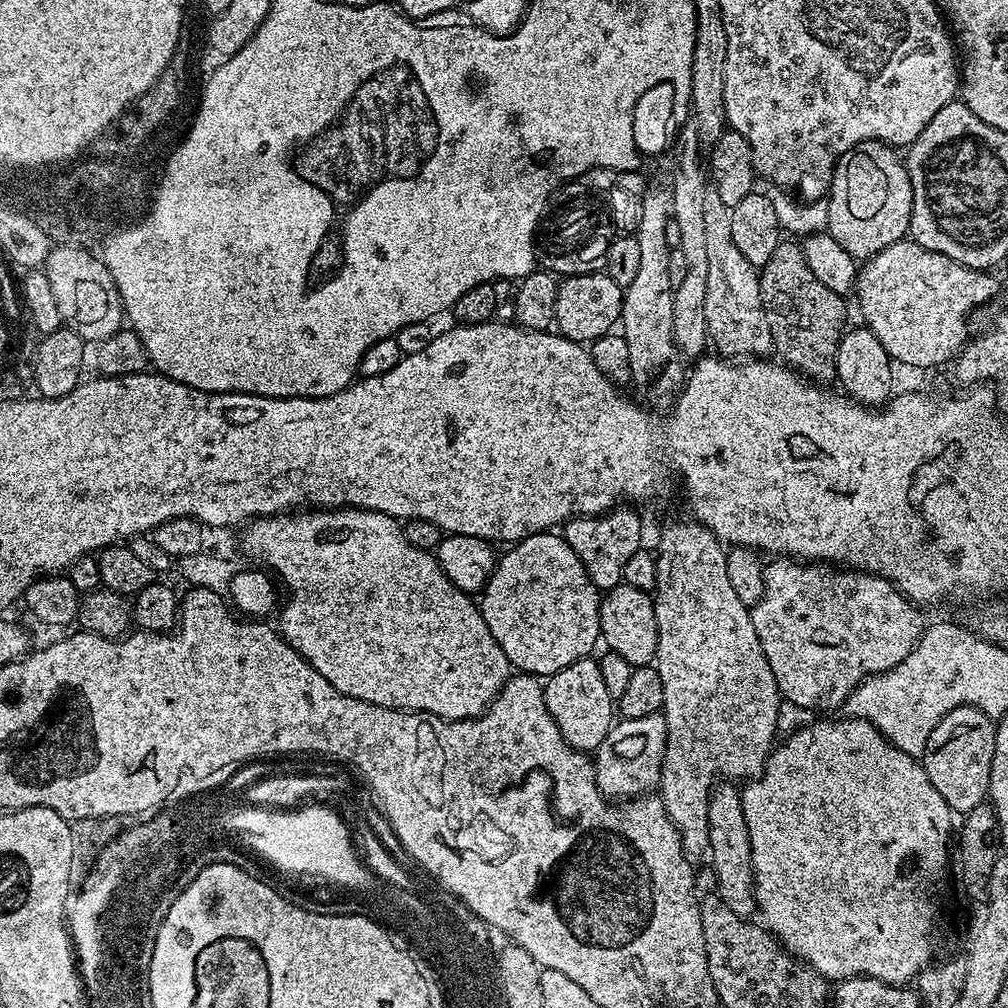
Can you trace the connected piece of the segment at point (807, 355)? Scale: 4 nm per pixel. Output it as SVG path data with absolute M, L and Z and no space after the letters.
M788 238L781 239L759 273L762 306L770 322L773 349L780 351L779 359L813 381L835 381L836 348L846 331L844 319L848 316L845 297L834 294L814 278L814 270L806 266L803 247Z

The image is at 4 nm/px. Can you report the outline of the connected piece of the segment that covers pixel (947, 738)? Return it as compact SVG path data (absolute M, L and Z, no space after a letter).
M958 706L934 726L934 734L930 734L930 742L926 742L922 757L924 769L930 782L934 782L934 790L946 798L953 813L968 813L987 801L996 725L993 717L982 714L982 710L974 706Z

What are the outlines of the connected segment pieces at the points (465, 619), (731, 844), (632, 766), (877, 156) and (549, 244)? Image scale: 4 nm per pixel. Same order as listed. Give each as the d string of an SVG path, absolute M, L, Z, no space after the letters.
M332 508L331 510L300 510L295 514L277 514L262 516L243 525L244 544L260 556L265 569L277 572L288 587L288 601L279 609L280 624L278 631L291 648L298 650L334 690L346 694L350 698L358 698L362 702L370 702L374 706L402 708L405 712L428 712L443 720L470 720L481 716L488 709L492 699L502 690L502 686L510 675L510 665L502 646L490 634L490 626L486 626L486 618L482 618L480 605L469 593L458 590L454 582L442 570L432 552L422 550L418 546L410 546L401 521L395 516L387 516L365 508Z
M717 783L709 795L707 855L712 856L712 868L716 871L715 891L730 906L730 910L734 910L734 914L745 918L755 917L758 909L756 879L750 850L750 830L746 826L746 814L742 810L740 793L735 783Z
M660 712L646 714L646 718L617 719L594 753L600 793L609 798L635 798L651 793L660 783L667 745L668 727Z
M863 140L858 142L836 164L836 171L832 178L832 187L826 197L828 215L826 217L826 231L832 235L834 242L842 246L857 261L863 262L869 256L886 250L894 242L908 236L908 223L912 209L912 187L908 177L907 163L902 159L893 145L882 140Z
M576 186L552 193L552 199L540 216L534 241L537 265L560 278L597 271L608 253L608 243L614 239L612 217L605 201L591 196L584 188L572 187Z

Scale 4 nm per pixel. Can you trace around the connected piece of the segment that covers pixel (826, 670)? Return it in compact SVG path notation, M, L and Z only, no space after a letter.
M776 558L764 570L764 589L760 600L750 609L754 622L754 634L758 634L758 642L762 646L762 654L766 654L766 662L770 662L770 670L774 670L774 682L778 686L781 697L789 704L811 710L811 708L843 709L848 695L870 676L879 676L881 672L898 666L914 650L926 627L926 619L919 607L913 604L888 581L881 576L873 576L871 572L863 570L849 570L844 566L833 566L828 562L801 562L795 558Z

